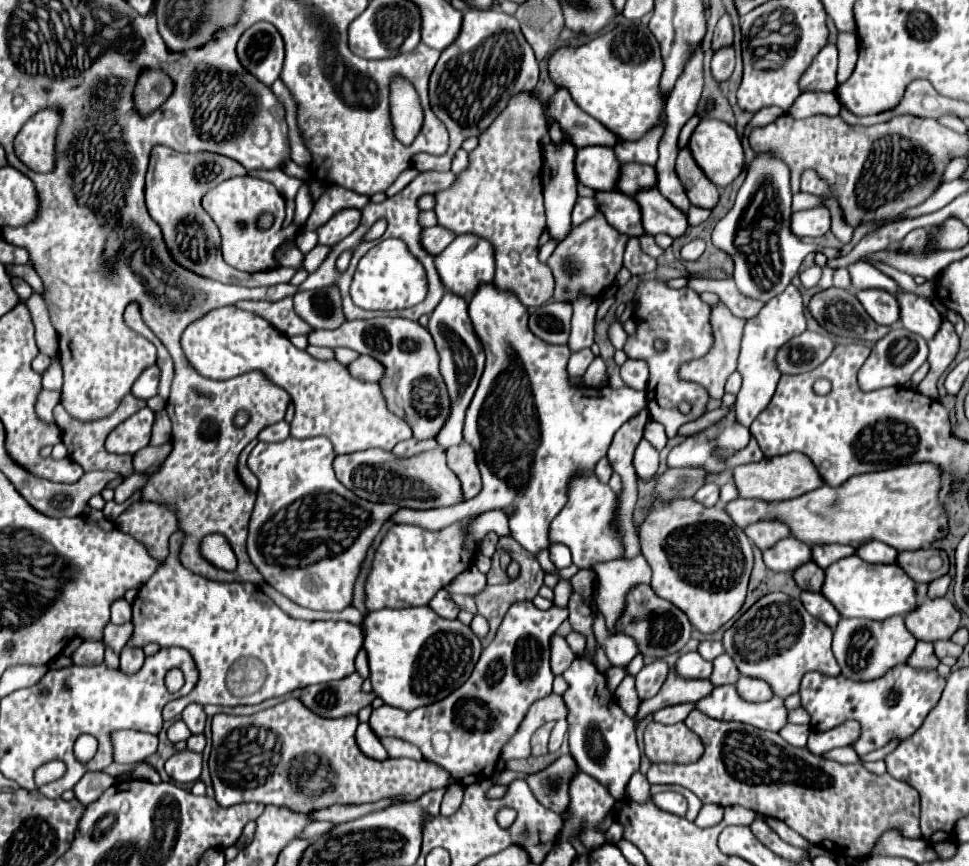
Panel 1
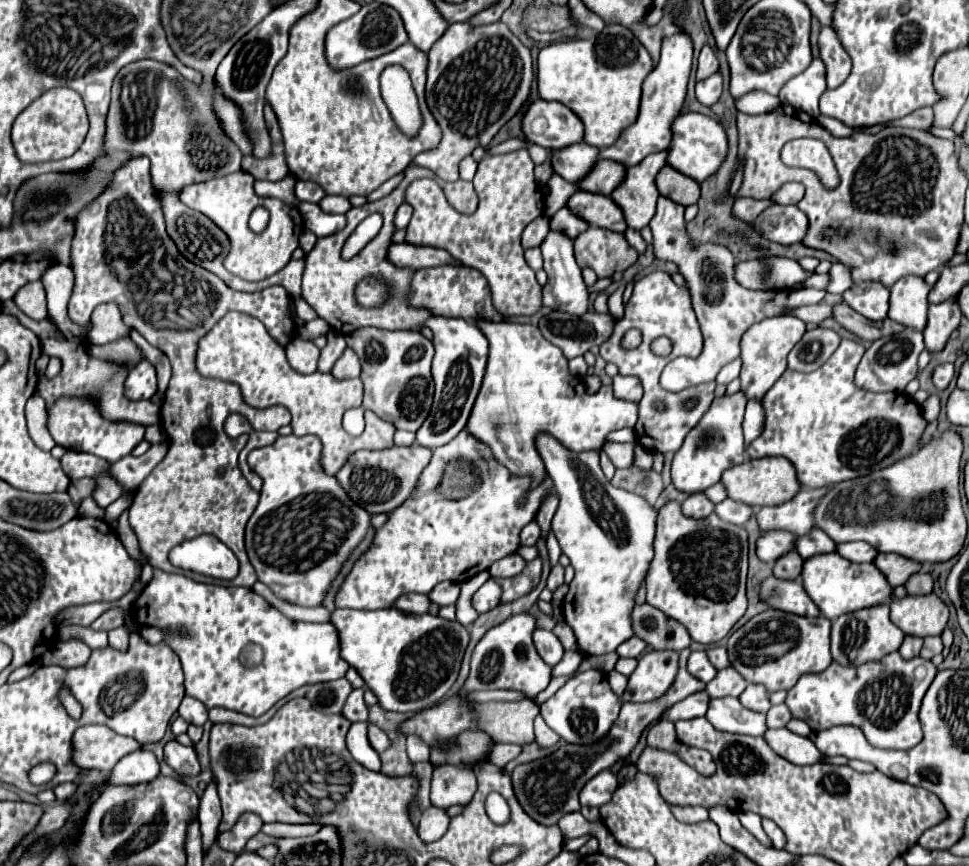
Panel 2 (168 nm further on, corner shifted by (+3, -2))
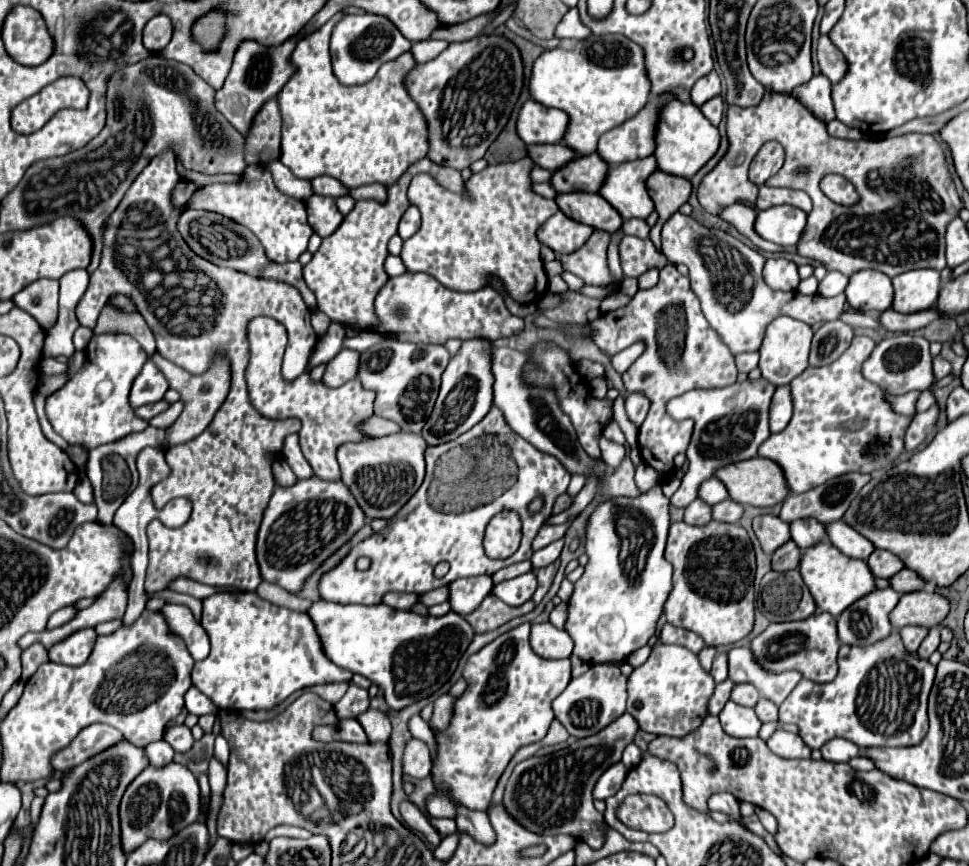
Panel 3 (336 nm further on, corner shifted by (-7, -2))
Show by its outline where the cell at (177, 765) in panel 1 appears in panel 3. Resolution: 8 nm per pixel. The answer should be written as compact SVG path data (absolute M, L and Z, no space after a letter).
M174 726L164 734L164 740L174 748L174 752L188 752L194 744L194 738L186 726Z

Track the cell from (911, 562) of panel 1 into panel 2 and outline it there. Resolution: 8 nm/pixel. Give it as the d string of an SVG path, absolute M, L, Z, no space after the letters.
M878 554L874 566L878 566L890 586L902 586L906 578L922 568L918 562L908 562L908 558L900 558L898 554Z

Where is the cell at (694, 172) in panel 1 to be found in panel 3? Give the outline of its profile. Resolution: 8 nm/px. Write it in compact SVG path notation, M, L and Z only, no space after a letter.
M656 170L648 180L646 180L650 198L656 204L656 212L660 214L658 224L650 230L650 240L654 246L660 250L660 228L662 224L682 206L690 200L692 194L692 182L680 176L670 176L662 170Z

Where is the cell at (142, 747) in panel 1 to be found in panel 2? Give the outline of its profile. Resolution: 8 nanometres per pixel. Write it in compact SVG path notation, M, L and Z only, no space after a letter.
M82 726L72 736L72 762L82 770L100 768L108 772L124 754L138 748L136 740L118 736L106 726Z

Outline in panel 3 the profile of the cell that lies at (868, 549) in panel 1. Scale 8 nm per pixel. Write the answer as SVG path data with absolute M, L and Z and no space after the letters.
M830 522L826 524L826 532L830 542L846 556L866 560L874 552L874 544L866 540L862 534L858 534L854 528L850 528L846 522Z

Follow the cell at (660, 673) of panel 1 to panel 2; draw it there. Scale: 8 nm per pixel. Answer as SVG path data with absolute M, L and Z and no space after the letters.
M652 650L638 658L636 670L628 678L622 694L624 702L652 702L664 696L678 674L678 652Z

